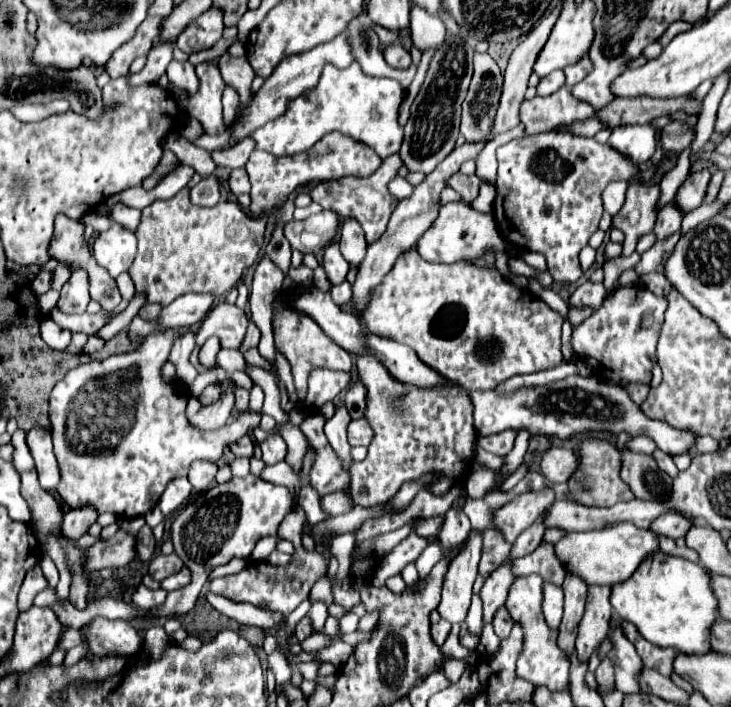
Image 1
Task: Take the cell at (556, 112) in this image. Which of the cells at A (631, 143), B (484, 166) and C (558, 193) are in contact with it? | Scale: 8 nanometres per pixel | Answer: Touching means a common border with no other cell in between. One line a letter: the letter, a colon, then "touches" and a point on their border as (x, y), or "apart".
A: apart
B: touches (524, 127)
C: touches (540, 133)

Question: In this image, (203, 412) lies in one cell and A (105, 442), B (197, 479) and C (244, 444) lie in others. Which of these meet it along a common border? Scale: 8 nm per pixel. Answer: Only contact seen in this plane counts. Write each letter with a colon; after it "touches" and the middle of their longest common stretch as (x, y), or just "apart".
A: touches (196, 426)
B: apart
C: apart

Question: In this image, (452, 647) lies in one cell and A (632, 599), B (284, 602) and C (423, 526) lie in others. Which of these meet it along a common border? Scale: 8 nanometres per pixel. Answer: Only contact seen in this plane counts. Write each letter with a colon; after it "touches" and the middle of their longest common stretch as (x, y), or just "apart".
A: apart
B: apart
C: apart

